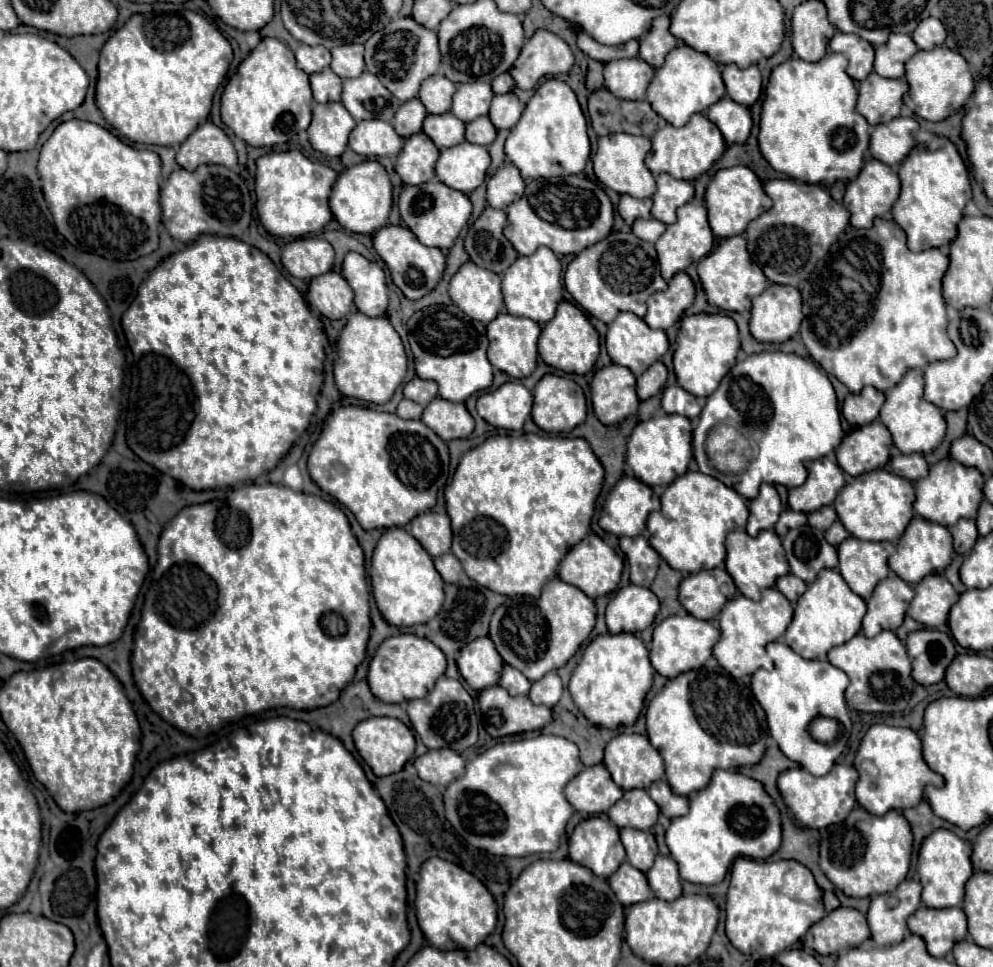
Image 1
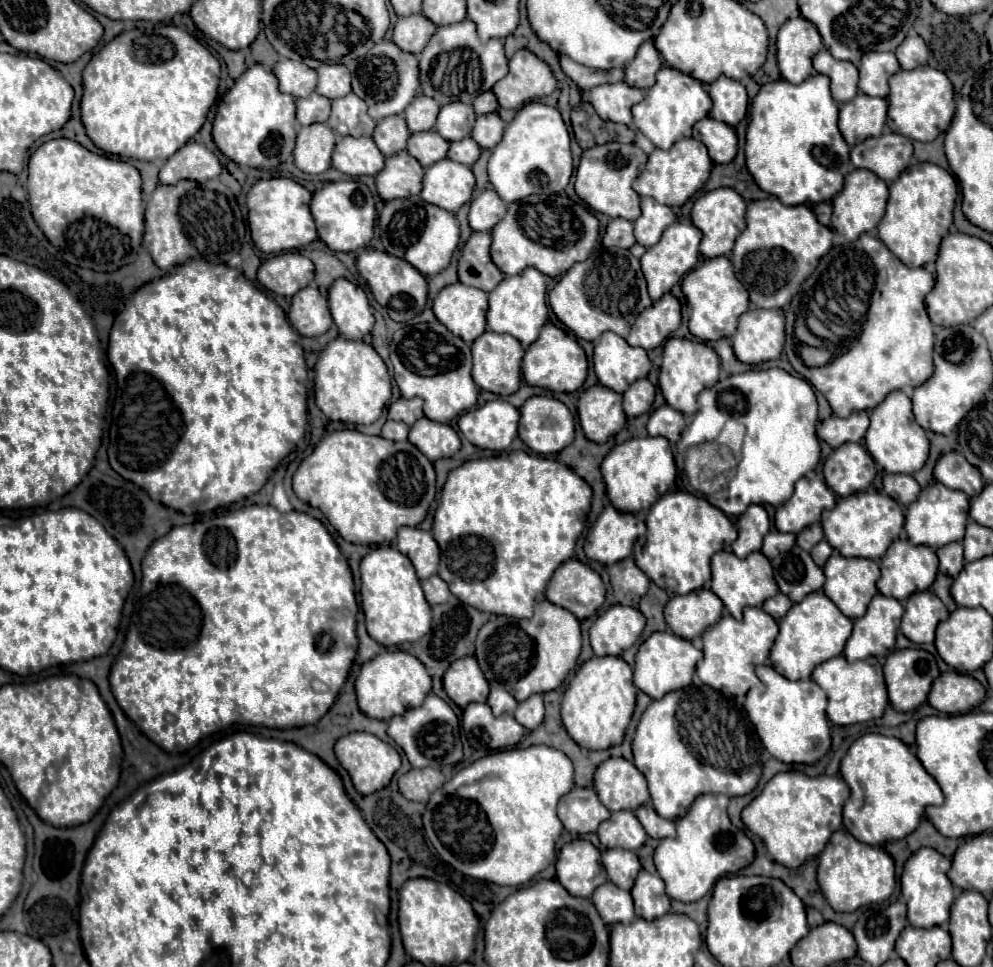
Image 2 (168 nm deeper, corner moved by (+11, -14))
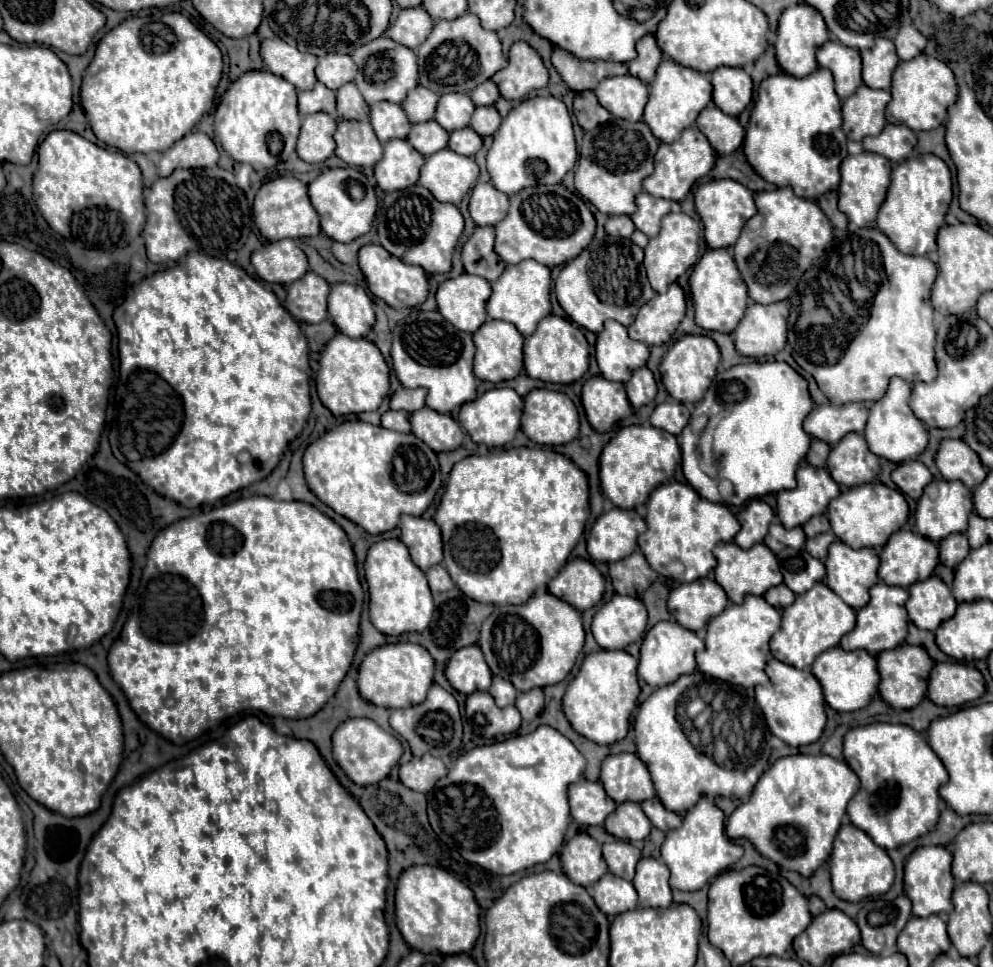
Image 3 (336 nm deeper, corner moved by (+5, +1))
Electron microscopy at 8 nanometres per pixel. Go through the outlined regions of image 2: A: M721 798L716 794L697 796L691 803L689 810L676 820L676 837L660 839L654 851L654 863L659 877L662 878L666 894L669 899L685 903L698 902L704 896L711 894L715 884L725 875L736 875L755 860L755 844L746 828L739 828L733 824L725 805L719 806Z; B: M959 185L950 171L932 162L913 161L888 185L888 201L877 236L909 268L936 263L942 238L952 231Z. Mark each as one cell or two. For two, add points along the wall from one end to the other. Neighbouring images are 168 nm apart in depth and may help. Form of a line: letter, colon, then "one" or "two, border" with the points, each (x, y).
A: one
B: one

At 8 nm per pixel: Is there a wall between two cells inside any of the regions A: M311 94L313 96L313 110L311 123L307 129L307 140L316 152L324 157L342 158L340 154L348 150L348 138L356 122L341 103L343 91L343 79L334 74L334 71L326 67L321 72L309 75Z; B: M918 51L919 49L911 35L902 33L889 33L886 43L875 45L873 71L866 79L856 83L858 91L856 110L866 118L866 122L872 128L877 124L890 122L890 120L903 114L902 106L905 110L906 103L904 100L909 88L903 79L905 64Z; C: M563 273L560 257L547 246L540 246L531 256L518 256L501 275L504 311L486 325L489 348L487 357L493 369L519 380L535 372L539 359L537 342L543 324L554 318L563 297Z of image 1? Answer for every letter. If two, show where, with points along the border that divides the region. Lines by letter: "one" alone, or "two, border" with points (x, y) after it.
A: two, border (340, 102), (326, 104), (313, 103)
B: two, border (873, 72), (883, 77), (902, 79)
C: two, border (504, 309), (512, 315), (529, 317), (541, 327)

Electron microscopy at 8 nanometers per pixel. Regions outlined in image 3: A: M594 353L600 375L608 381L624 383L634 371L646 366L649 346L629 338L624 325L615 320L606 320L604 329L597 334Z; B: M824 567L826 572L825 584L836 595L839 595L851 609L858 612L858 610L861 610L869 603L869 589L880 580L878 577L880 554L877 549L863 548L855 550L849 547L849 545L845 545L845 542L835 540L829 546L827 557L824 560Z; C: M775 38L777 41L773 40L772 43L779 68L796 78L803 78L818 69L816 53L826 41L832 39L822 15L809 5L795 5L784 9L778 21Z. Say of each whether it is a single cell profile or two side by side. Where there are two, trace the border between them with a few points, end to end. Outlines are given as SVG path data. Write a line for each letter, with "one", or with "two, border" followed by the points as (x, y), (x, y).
A: one
B: one
C: one

